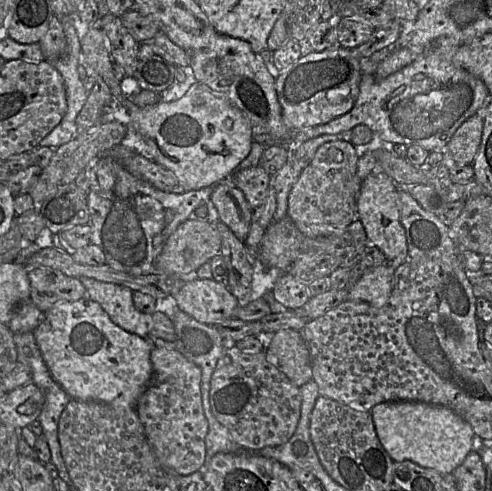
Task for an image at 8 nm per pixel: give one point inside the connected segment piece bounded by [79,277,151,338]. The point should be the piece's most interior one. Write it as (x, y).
(116, 300)

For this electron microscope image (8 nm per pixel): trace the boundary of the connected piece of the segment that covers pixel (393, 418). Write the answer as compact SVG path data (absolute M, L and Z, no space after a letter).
M418 401L382 402L371 409L377 437L394 462L412 461L442 475L451 474L472 451L474 431L456 412Z

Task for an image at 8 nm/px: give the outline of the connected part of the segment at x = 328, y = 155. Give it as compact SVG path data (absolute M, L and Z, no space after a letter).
M335 140L322 144L293 185L287 216L304 236L315 238L341 233L357 220L357 196L361 181L357 176L360 149L350 141Z

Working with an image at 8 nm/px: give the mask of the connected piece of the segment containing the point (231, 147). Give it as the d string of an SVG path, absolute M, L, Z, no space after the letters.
M202 82L193 84L186 94L171 102L160 101L152 106L138 107L131 99L123 104L128 110L130 122L121 143L174 173L186 191L198 190L229 179L238 165L251 150L252 125L242 111L233 105L223 94L214 93Z

